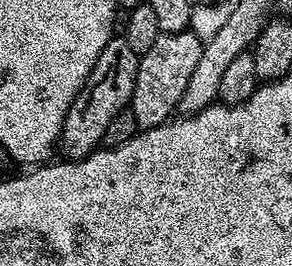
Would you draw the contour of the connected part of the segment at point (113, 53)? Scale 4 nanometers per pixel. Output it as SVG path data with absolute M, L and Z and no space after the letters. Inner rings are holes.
M113 36L106 43L106 47L102 47L102 55L98 55L94 71L90 71L82 91L78 91L74 103L70 103L70 111L66 111L58 142L59 148L64 148L65 158L79 159L96 152L106 135L106 127L110 127L110 119L114 119L114 115L118 115L123 109L129 108L139 62L140 58L134 47L130 47L130 43L126 43L123 36Z

